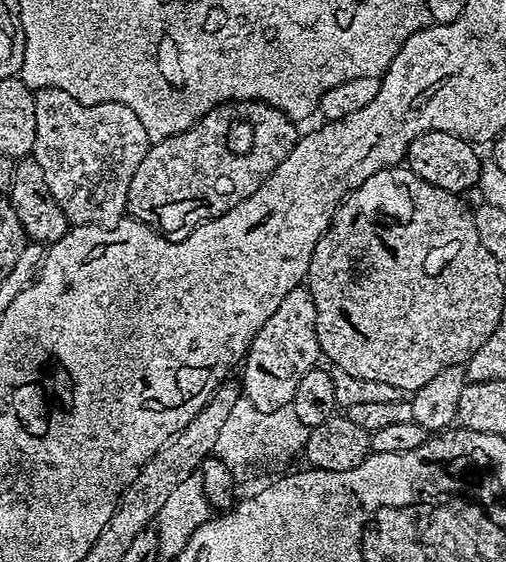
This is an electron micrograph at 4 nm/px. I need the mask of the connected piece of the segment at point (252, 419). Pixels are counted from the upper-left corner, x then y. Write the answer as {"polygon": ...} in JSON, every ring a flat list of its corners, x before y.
{"polygon":[[240,396,223,423,213,453,226,468,240,476,246,470,272,466,299,455,305,449,309,433,310,428,297,417,293,405,284,406,276,413,267,413,252,406,245,396]]}

